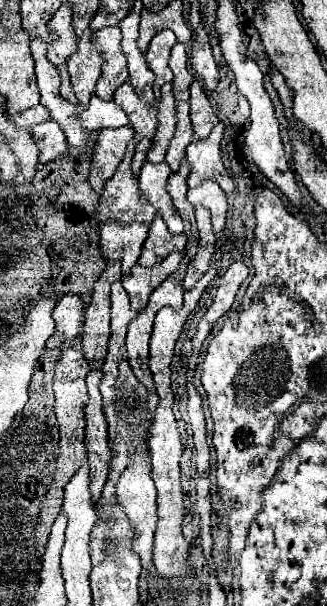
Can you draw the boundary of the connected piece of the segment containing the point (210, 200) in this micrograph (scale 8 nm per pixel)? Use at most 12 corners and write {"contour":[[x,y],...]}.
{"contour":[[213,180],[187,192],[191,204],[211,212],[213,230],[221,232],[227,218],[227,196]]}

